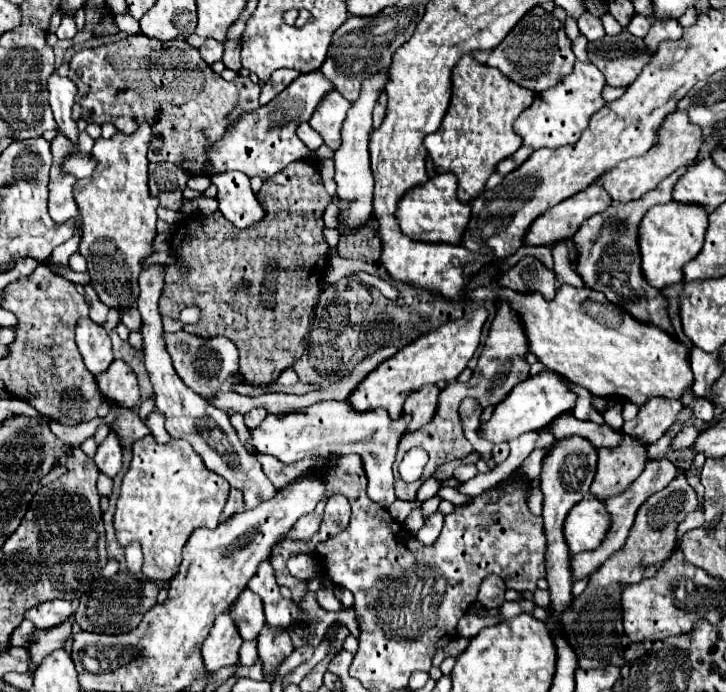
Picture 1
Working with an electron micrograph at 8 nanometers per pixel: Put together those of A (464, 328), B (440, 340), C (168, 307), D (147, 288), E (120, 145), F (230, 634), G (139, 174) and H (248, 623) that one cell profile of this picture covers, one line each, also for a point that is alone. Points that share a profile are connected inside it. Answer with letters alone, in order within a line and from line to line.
A B
C
D
E G
F
H

